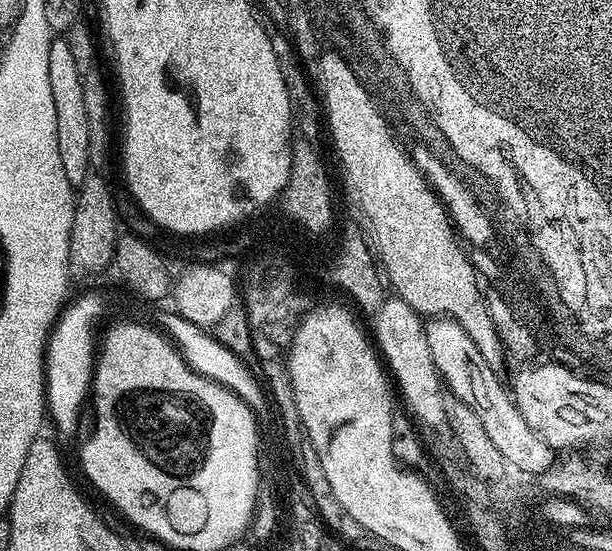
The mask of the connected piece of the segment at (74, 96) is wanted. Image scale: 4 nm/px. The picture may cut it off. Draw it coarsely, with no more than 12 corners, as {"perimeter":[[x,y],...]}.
{"perimeter":[[67,39],[46,58],[58,155],[73,186],[90,175],[82,69]]}

